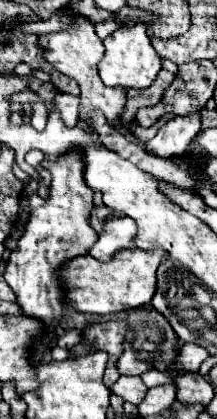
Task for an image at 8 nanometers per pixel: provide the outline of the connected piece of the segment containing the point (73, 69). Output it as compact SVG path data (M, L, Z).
M78 18L76 24L68 30L68 32L60 32L60 34L44 34L44 36L38 36L38 44L48 50L44 56L46 60L62 74L74 78L82 90L80 98L82 98L82 104L80 104L80 120L88 126L90 132L94 132L94 122L90 118L90 112L92 110L98 110L106 116L106 122L112 126L112 128L120 128L120 118L124 114L124 106L126 106L126 90L116 86L116 88L106 88L98 76L98 62L102 60L102 54L104 54L104 46L102 46L102 40L96 36L94 32L94 24L84 20L84 18Z

